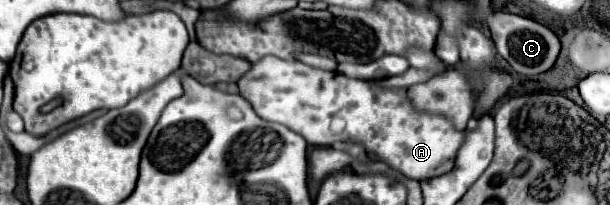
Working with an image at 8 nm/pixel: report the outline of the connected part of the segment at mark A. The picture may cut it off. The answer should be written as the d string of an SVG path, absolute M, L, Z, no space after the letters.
M264 56L256 64L252 64L252 68L238 80L238 88L240 88L240 96L252 104L254 112L260 118L268 122L284 124L286 128L298 132L308 144L312 146L332 146L334 142L364 144L368 154L374 154L392 170L414 180L426 180L430 176L440 176L444 172L450 172L454 168L456 154L468 134L468 130L456 130L452 120L442 114L416 110L410 104L406 90L402 88L400 90L380 88L378 84L348 78L340 72L312 68L300 60L288 62L276 56Z

